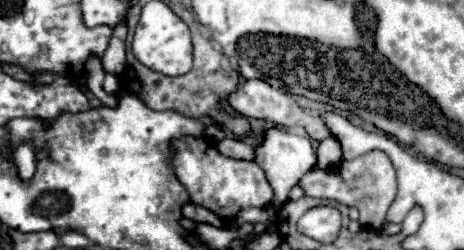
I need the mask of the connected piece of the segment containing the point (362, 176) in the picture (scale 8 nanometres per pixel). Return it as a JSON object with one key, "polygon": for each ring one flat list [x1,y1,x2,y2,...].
{"polygon":[[368,151,368,155,360,155,350,161,342,159,336,167,326,171,314,167,302,177,300,185,310,197,334,199,356,207,360,211,360,223,370,225,372,229,380,229,380,225,386,221,386,211,396,197,396,173,392,161,388,155,384,155,384,151]]}

